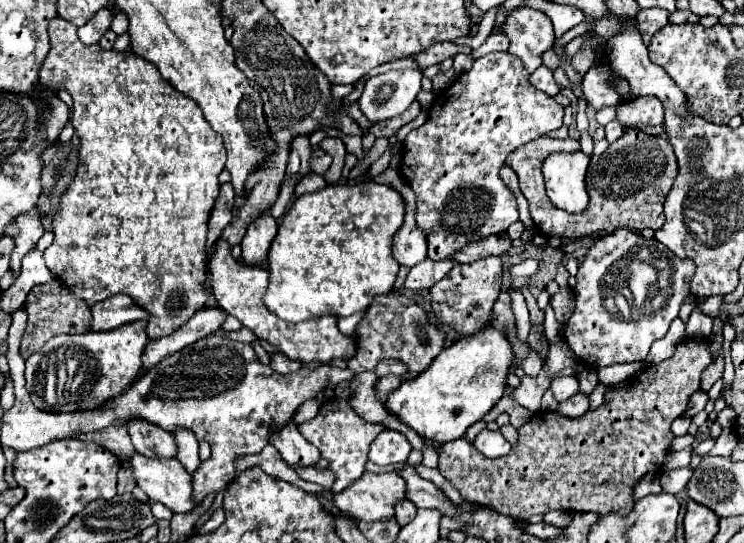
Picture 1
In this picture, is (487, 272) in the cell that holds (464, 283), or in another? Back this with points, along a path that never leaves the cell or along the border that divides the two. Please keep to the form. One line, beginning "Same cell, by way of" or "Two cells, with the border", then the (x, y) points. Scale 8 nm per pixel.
Same cell, by way of (476, 276)

